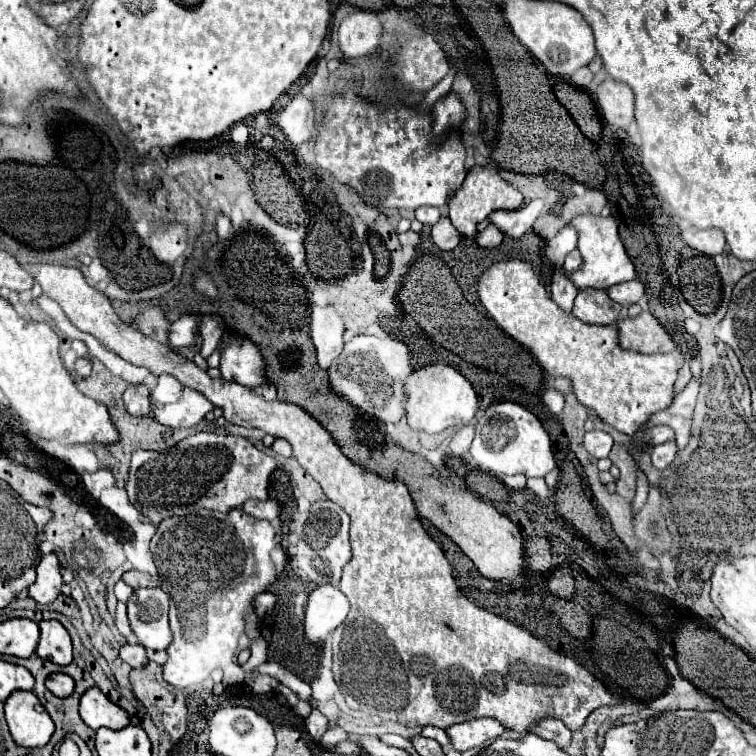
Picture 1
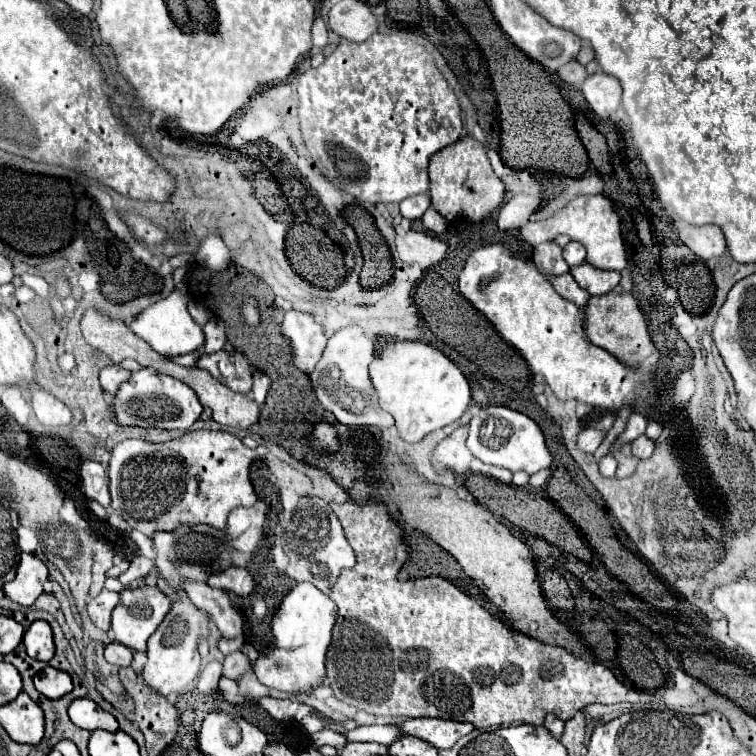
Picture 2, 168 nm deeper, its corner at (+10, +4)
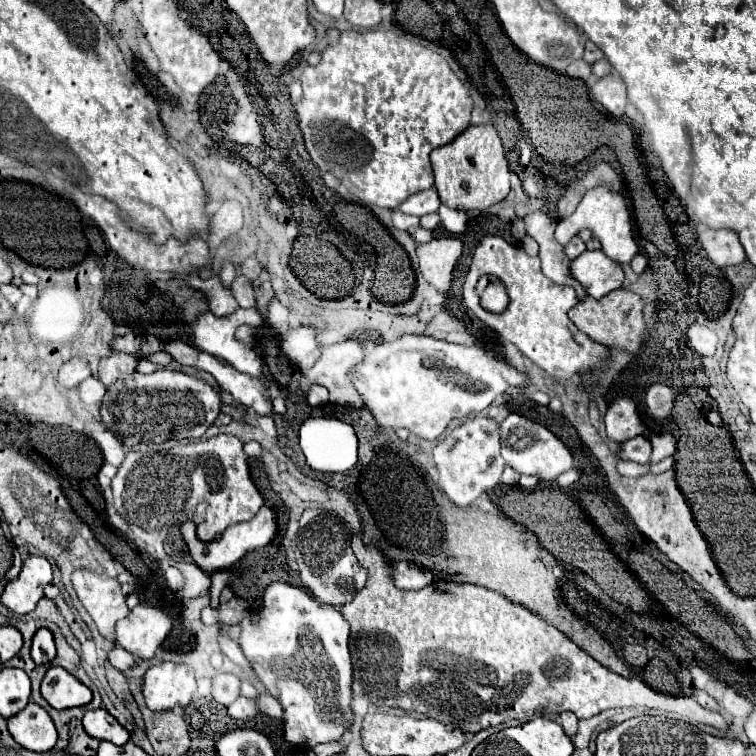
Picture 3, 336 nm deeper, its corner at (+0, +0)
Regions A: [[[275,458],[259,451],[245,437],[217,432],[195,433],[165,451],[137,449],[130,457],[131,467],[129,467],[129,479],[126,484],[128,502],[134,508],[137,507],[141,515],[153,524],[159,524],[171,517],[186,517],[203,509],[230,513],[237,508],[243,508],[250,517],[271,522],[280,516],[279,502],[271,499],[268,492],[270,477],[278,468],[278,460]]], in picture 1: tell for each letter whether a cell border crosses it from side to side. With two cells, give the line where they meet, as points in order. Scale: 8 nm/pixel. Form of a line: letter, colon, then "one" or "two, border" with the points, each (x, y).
A: two, border (269, 498), (264, 500), (249, 499), (242, 507)

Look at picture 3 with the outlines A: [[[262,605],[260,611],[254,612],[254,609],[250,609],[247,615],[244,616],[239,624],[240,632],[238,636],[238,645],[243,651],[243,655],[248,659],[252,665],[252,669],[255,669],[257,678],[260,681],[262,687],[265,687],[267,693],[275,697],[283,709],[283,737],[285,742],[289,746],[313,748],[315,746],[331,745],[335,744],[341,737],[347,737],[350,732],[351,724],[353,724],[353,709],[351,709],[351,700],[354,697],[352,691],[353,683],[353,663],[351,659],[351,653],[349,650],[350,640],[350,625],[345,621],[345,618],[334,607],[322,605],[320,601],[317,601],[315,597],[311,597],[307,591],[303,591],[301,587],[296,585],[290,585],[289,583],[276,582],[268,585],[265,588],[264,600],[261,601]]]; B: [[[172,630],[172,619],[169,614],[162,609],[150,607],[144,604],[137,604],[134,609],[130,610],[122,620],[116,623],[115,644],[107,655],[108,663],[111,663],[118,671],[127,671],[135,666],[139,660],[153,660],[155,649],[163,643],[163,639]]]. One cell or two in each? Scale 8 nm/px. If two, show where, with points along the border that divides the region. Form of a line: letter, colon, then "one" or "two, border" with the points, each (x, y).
A: one
B: two, border (116, 646), (121, 646), (137, 660)

